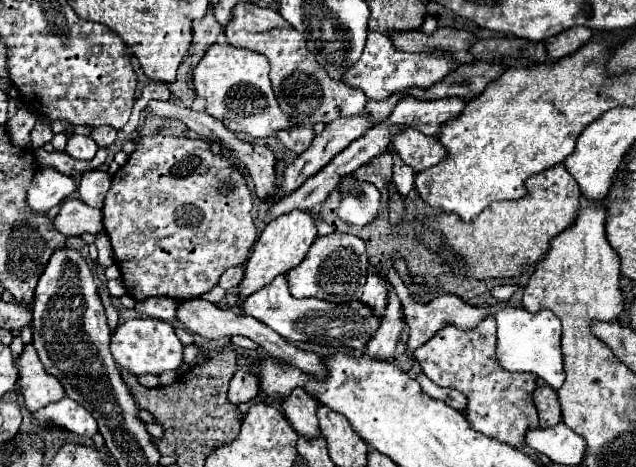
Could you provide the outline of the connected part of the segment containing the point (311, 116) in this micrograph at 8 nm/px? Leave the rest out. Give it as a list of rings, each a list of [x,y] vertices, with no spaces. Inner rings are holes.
[[[237,2],[233,16],[225,26],[225,38],[231,46],[249,48],[267,56],[271,64],[271,82],[281,110],[299,126],[315,122],[329,124],[341,116],[367,116],[367,96],[361,90],[349,88],[327,76],[323,66],[315,62],[313,54],[305,48],[303,36],[271,8],[261,8],[253,2]]]

